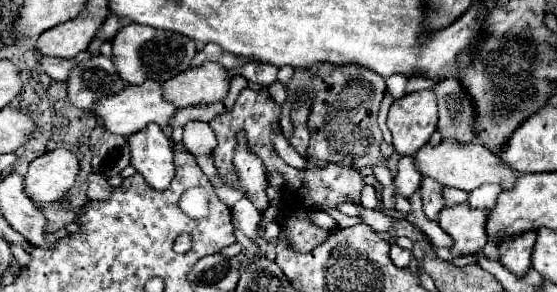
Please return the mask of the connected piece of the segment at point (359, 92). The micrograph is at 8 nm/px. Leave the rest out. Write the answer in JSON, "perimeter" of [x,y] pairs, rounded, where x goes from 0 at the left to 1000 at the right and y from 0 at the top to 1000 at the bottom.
{"perimeter":[[[573,212],[558,233],[530,233],[526,267],[512,288],[515,342],[504,363],[504,445],[508,466],[522,466],[526,432],[519,404],[519,377],[526,363],[530,322],[537,308],[562,315],[558,363],[558,493],[551,507],[551,548],[580,575],[583,562],[609,562],[634,582],[648,582],[652,568],[670,568],[684,555],[680,493],[688,479],[684,445],[677,432],[680,356],[691,329],[691,267],[662,233],[645,219],[591,219]]]}

